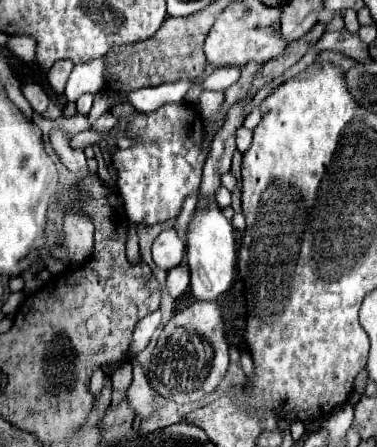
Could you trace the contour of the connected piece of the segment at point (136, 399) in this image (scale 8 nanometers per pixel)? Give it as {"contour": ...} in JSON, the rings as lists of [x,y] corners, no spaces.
{"contour":[[[132,358],[132,366],[134,366],[134,380],[128,388],[128,402],[134,408],[136,416],[146,418],[150,416],[150,412],[154,410],[154,398],[152,398],[152,390],[148,386],[148,380],[144,376],[144,368],[142,364]]]}

